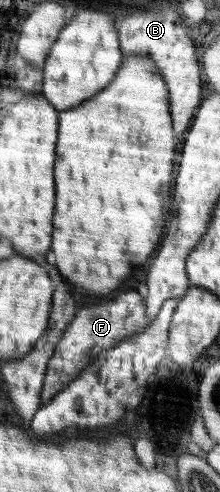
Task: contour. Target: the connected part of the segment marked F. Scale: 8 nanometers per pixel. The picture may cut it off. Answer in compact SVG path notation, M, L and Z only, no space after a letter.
M137 289L119 293L114 300L107 300L107 303L95 303L91 307L81 307L78 311L76 310L74 321L68 325L66 333L58 341L47 364L40 393L40 407L50 403L59 392L78 379L80 373L95 361L102 351L115 347L124 337L141 333L147 326L146 303Z

